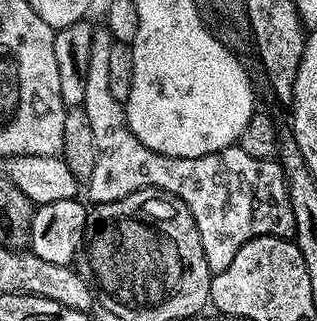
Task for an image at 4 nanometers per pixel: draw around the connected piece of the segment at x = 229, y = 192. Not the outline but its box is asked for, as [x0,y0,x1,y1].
[81,26,295,274]

